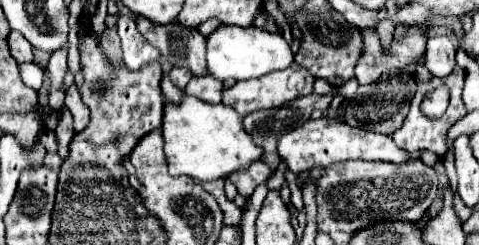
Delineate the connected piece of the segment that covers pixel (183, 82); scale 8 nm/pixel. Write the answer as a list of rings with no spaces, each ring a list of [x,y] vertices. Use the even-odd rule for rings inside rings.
[[[173,67],[173,69],[169,71],[169,77],[171,77],[171,81],[175,81],[175,87],[185,89],[185,87],[187,87],[187,83],[189,83],[189,79],[191,79],[193,75],[191,75],[191,71],[189,71],[189,69]]]

